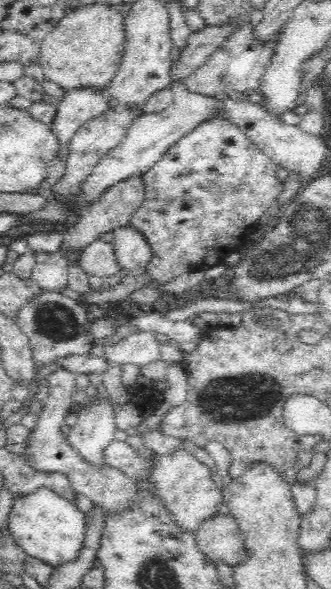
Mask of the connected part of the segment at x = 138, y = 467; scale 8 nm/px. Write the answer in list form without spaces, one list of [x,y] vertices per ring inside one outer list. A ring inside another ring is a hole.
[[[114,440],[105,451],[106,464],[117,468],[130,478],[146,478],[153,470],[155,460],[141,458],[130,442]]]

